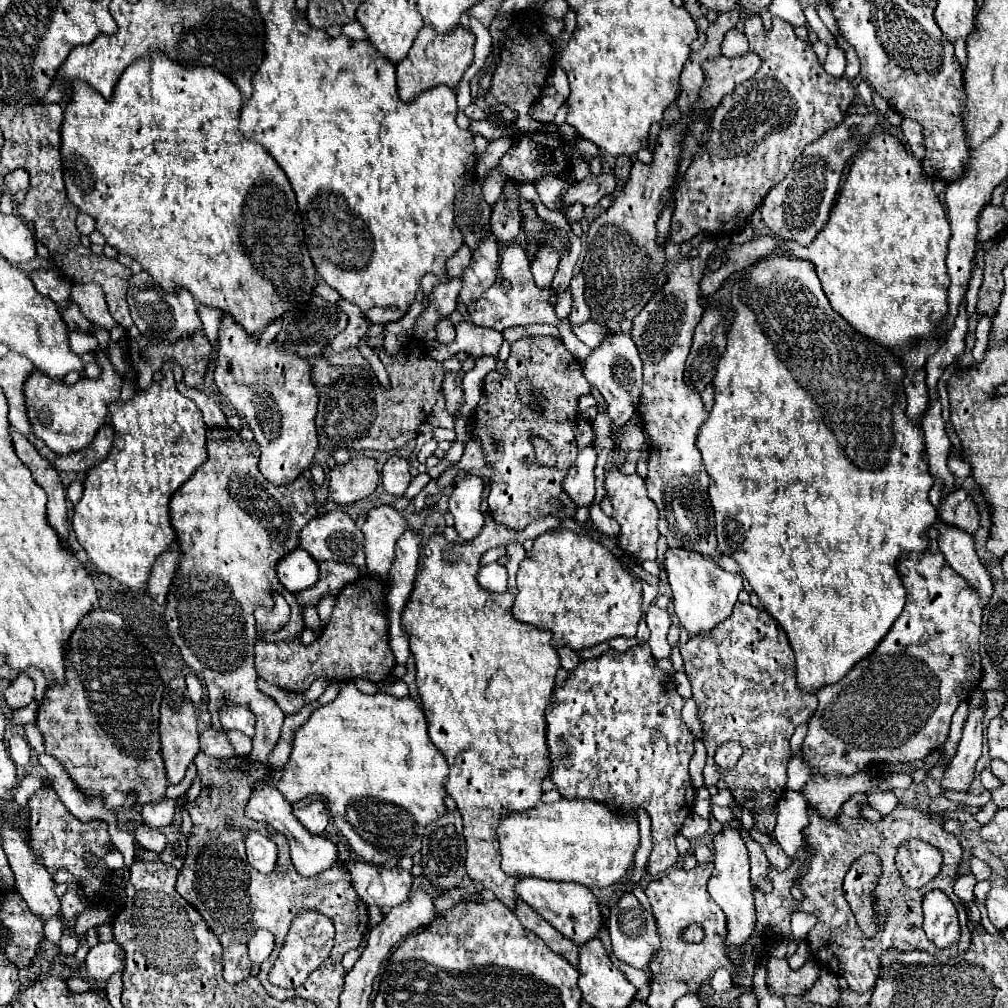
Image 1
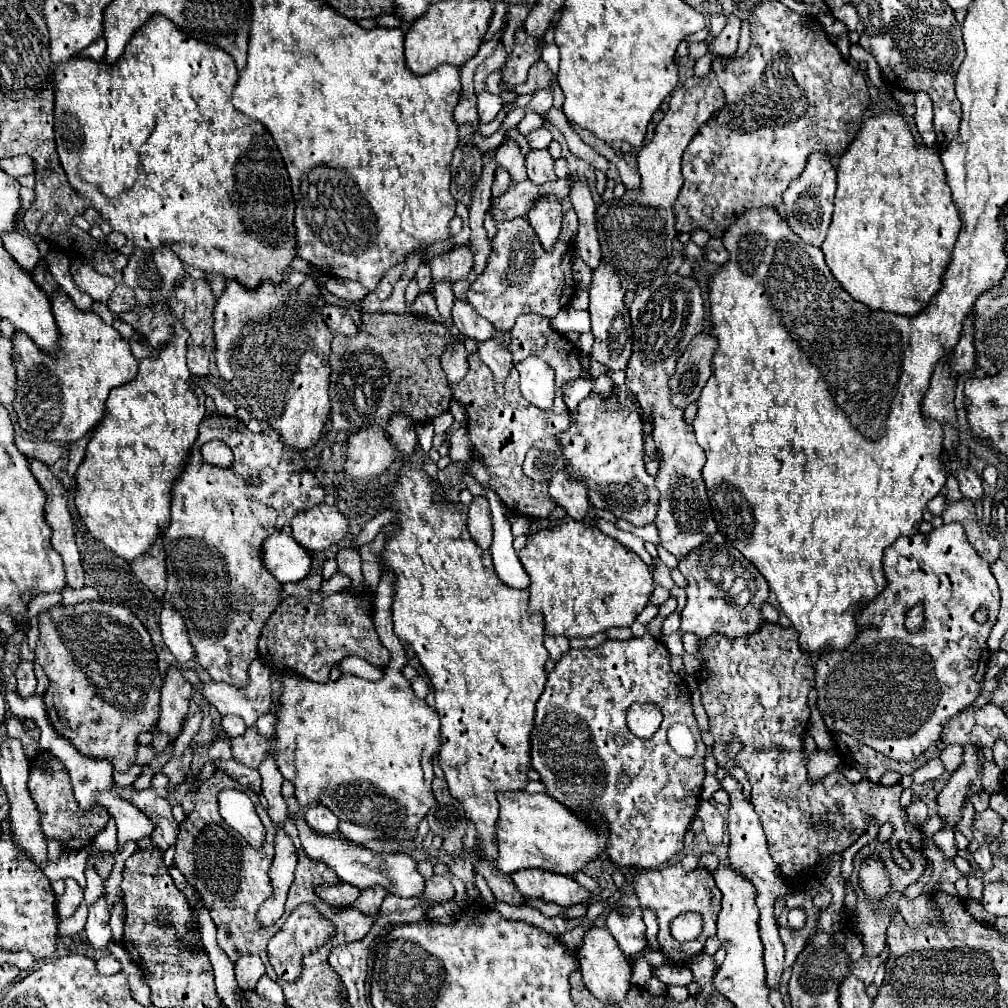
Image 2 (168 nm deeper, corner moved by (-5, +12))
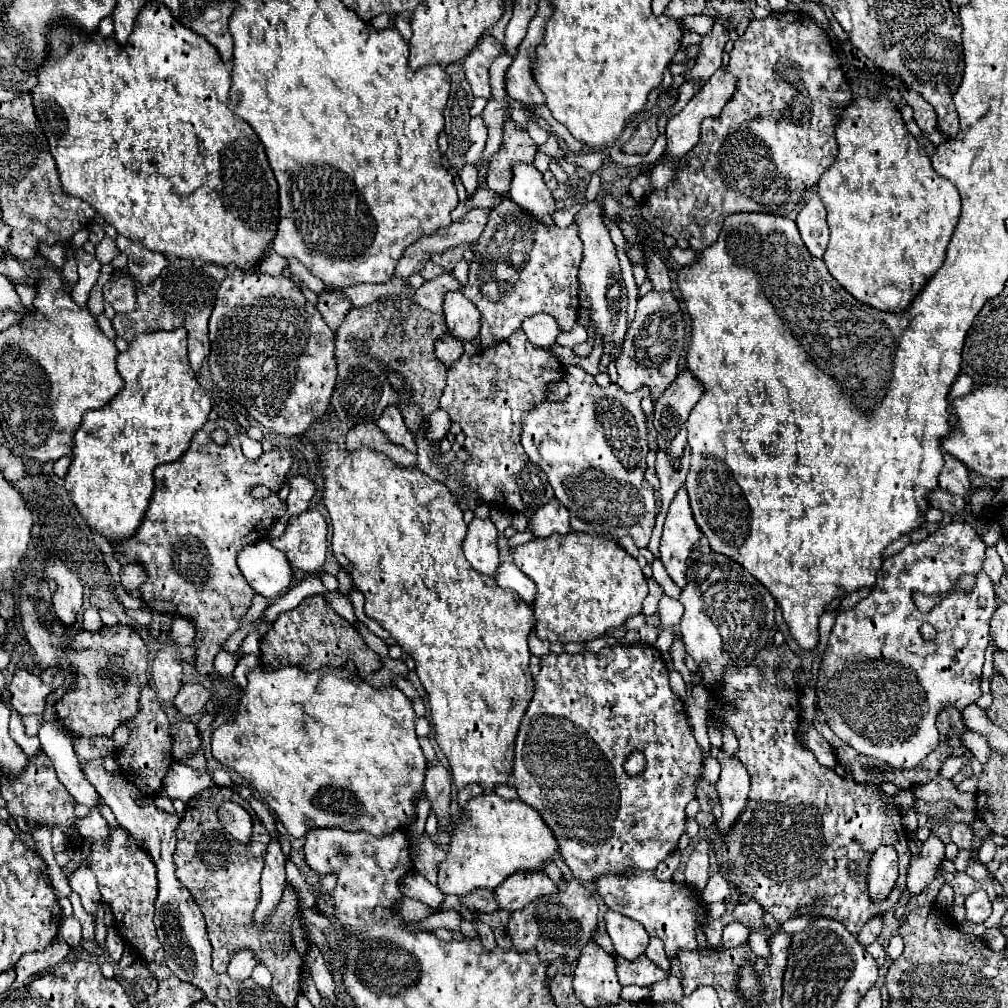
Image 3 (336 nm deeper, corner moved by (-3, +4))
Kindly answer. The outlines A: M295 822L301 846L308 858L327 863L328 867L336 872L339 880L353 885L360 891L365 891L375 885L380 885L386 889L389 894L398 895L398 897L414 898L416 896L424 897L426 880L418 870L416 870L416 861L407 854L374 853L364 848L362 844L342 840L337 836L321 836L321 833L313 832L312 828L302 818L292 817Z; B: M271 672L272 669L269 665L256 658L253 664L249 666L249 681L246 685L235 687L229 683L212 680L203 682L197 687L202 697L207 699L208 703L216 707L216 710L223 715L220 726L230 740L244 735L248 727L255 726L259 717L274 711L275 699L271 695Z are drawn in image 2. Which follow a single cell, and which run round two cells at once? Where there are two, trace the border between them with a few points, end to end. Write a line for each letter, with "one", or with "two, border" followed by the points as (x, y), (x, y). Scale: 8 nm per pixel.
A: one
B: two, border (223, 716), (226, 714), (238, 716), (246, 728)

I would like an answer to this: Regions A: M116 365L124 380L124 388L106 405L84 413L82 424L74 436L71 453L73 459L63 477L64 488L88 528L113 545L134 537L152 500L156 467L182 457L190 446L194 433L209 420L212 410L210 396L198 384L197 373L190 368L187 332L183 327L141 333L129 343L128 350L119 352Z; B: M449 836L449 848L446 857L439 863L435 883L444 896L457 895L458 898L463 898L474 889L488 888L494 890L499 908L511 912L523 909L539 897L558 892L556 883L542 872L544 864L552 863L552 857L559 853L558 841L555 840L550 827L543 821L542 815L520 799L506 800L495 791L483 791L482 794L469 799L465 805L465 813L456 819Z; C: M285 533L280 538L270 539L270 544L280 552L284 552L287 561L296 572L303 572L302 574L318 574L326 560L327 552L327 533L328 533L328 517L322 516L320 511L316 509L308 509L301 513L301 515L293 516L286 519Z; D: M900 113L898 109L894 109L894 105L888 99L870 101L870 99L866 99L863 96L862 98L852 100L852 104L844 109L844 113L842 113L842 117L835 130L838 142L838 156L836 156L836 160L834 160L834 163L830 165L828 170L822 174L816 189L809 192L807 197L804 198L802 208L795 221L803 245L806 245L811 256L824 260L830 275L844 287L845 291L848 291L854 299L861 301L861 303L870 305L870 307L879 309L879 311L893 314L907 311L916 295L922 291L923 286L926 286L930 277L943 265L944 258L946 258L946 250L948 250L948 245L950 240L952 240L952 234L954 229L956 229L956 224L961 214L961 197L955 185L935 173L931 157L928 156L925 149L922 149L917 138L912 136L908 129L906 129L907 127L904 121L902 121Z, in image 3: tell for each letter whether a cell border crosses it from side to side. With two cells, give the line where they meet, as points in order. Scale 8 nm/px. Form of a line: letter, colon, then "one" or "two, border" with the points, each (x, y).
A: one
B: two, border (541, 871), (519, 870), (508, 876), (493, 889)
C: one
D: two, border (816, 189), (825, 208), (829, 230), (827, 247), (821, 257)

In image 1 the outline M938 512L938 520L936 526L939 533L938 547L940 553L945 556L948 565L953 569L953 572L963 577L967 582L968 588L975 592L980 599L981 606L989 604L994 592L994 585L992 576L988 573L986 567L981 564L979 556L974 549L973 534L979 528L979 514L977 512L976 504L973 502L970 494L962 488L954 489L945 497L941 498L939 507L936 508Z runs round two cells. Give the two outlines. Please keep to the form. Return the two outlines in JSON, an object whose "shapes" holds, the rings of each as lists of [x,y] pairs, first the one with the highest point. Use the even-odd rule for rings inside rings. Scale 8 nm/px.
{"shapes":[[[[962,488],[954,489],[941,498],[936,508],[940,522],[951,528],[962,529],[972,536],[979,528],[979,514],[970,494]]],[[[939,519],[936,526],[940,553],[945,556],[953,572],[963,577],[968,588],[979,597],[981,606],[986,606],[993,595],[994,585],[992,576],[975,552],[973,536],[962,529],[951,528]]]]}

